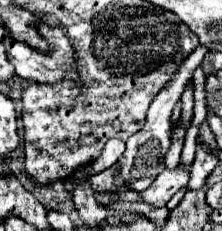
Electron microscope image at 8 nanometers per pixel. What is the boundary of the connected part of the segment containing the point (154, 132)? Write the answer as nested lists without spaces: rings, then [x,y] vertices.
[[[196,47],[196,51],[192,55],[188,55],[184,59],[184,63],[178,67],[178,71],[172,75],[172,79],[166,83],[166,87],[154,97],[152,105],[150,105],[150,111],[148,111],[148,119],[146,119],[146,125],[142,127],[142,131],[134,133],[128,141],[126,141],[126,151],[124,155],[118,159],[116,163],[116,173],[122,175],[124,179],[124,187],[132,189],[132,191],[144,191],[146,187],[150,187],[152,179],[158,177],[158,171],[164,171],[164,155],[168,153],[170,149],[170,115],[176,105],[176,101],[180,99],[180,95],[184,93],[186,85],[190,83],[196,67],[202,63],[204,55],[206,55],[206,47]]]

